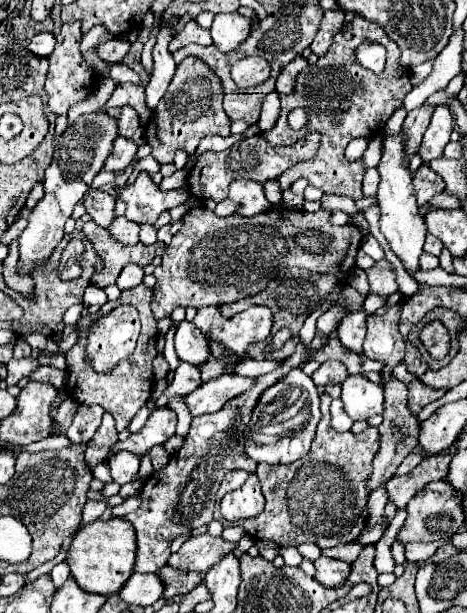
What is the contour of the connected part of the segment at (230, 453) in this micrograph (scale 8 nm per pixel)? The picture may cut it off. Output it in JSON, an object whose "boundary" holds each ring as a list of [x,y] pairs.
{"boundary":[[[315,334],[315,338],[311,340],[309,346],[299,342],[295,354],[285,358],[277,370],[273,370],[265,376],[259,376],[249,390],[245,390],[243,394],[225,402],[225,406],[219,412],[203,414],[193,420],[187,444],[169,458],[169,464],[163,470],[153,472],[145,480],[145,486],[139,492],[141,506],[135,512],[125,516],[125,520],[129,520],[137,530],[135,572],[161,570],[171,556],[171,542],[175,538],[185,536],[185,534],[189,534],[189,530],[209,524],[213,520],[215,494],[219,490],[219,484],[223,482],[223,476],[229,470],[242,469],[249,474],[255,472],[257,464],[245,454],[245,436],[243,436],[245,424],[249,422],[253,408],[257,406],[261,394],[271,384],[277,384],[277,380],[285,378],[289,374],[289,370],[301,368],[305,362],[313,360],[315,352],[321,350],[327,344],[327,340],[329,340],[329,336]]]}

